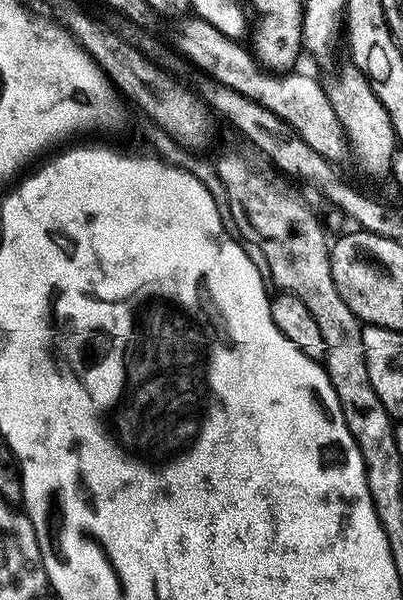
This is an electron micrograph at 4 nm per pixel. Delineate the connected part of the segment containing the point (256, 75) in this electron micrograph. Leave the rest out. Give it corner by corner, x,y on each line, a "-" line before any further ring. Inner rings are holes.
200,17
189,18
188,22
181,23
183,26
178,34
176,48
190,64
192,62
199,66
207,79
214,79
248,100
258,102
290,127
298,139
304,140
309,148
322,154
330,163
338,164
346,153
351,153
352,145
332,108
327,87
322,87
316,79
306,74
275,72
263,66
247,47
246,51
239,39
224,36
224,32
212,28
211,22

